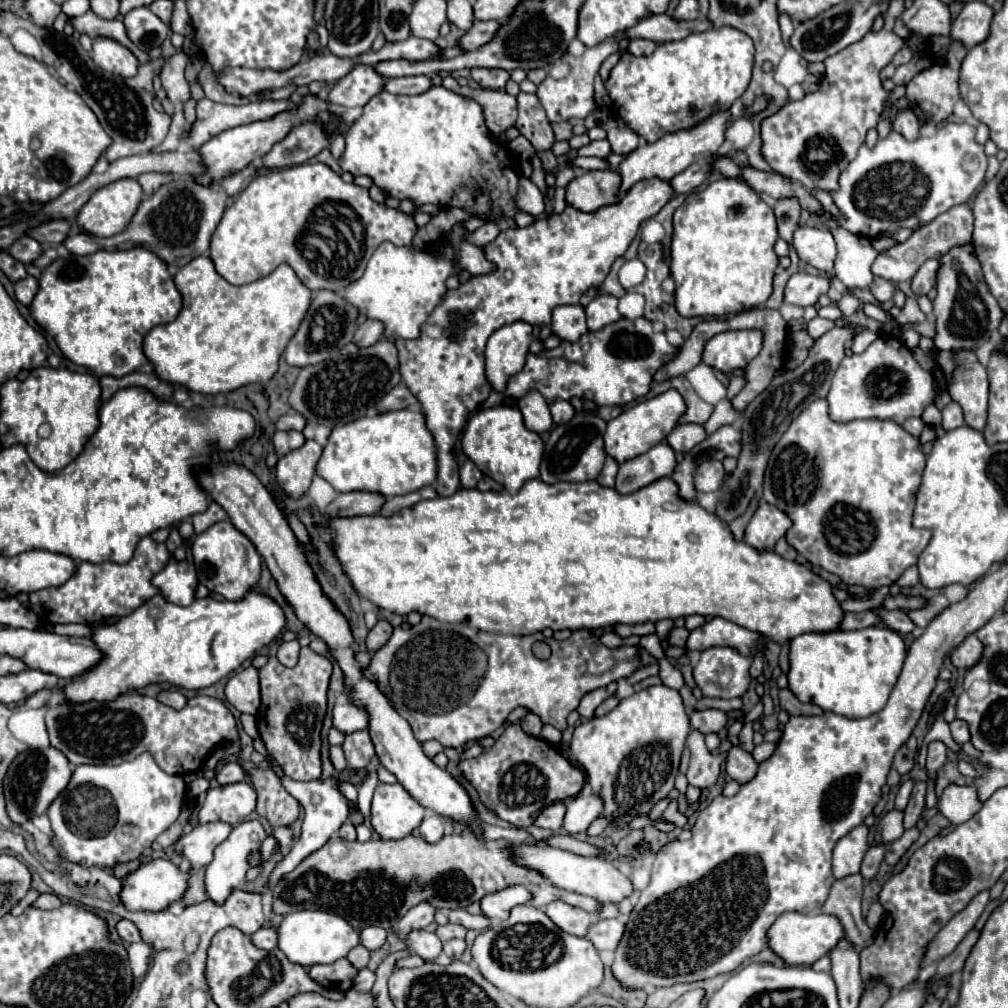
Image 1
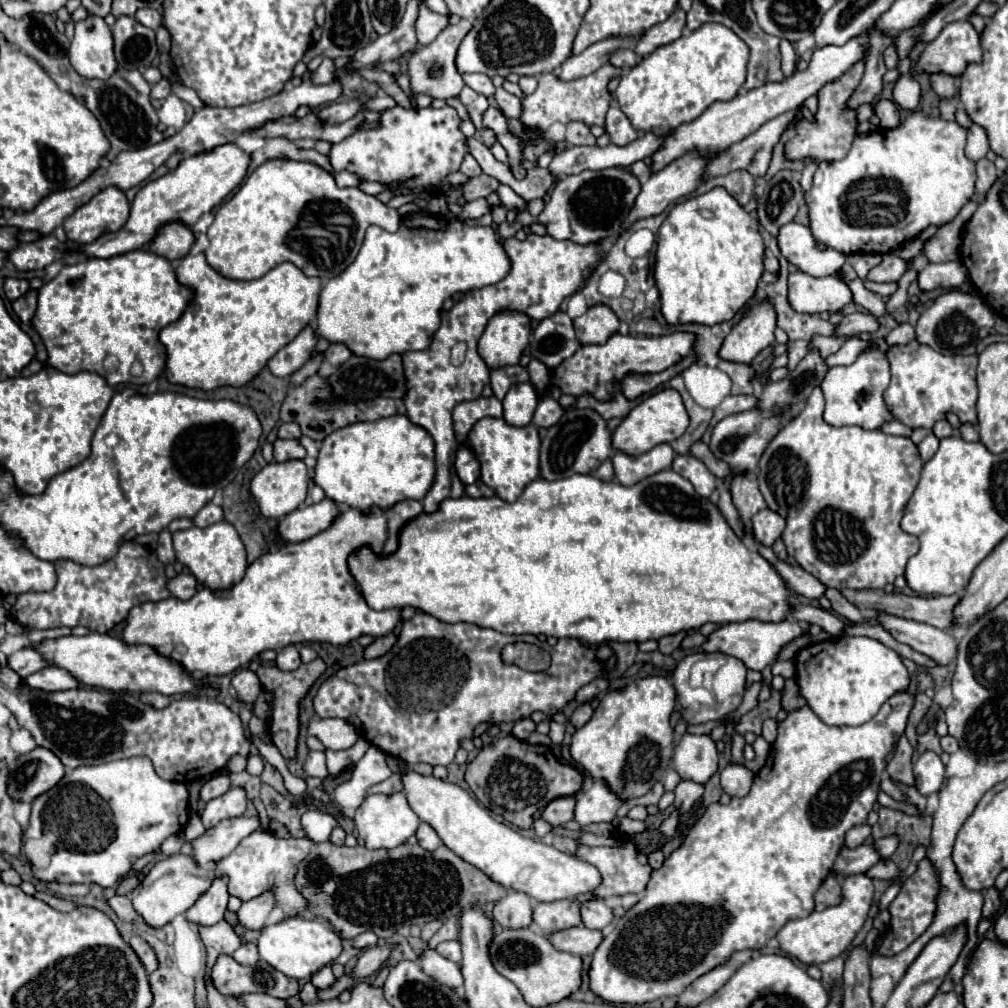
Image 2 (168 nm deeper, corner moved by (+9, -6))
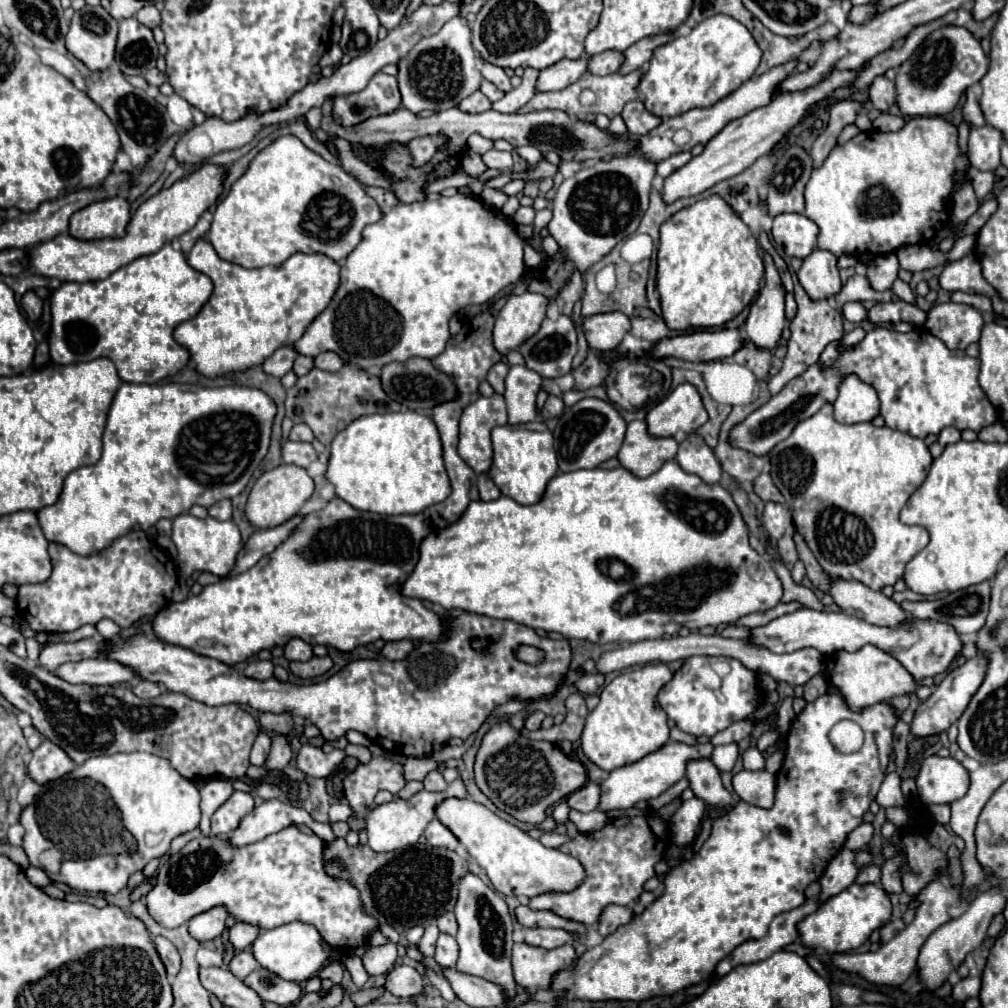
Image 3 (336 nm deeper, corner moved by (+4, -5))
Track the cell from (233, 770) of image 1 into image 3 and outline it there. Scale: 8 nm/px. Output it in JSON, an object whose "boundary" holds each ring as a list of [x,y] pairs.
{"boundary":[[[210,779],[200,787],[200,795],[202,795],[202,821],[200,821],[200,829],[204,835],[210,835],[210,817],[212,813],[234,793],[232,783],[228,779]]]}

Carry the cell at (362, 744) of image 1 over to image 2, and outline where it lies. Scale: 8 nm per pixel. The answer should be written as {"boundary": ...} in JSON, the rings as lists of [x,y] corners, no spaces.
{"boundary":[[[359,738],[351,748],[347,750],[325,750],[327,754],[327,768],[329,768],[329,774],[341,774],[345,768],[357,764],[361,760],[361,756],[367,752],[371,744],[367,744],[367,740]]]}

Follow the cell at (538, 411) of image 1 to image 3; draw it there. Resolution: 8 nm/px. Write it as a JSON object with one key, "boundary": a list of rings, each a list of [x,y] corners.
{"boundary":[[[512,365],[506,375],[506,409],[508,423],[528,423],[538,419],[536,415],[536,395],[540,391],[542,377],[536,371],[530,371],[524,365]]]}

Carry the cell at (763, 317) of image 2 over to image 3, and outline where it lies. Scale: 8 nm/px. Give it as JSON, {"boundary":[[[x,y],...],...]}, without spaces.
{"boundary":[[[764,253],[764,263],[766,263],[764,287],[750,307],[750,315],[744,331],[748,341],[754,343],[758,349],[774,349],[782,335],[782,329],[788,323],[784,317],[786,293],[780,275],[774,267],[774,261],[768,253]]]}

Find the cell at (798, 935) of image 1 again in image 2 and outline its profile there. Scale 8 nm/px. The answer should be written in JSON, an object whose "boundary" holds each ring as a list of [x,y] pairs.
{"boundary":[[[855,874],[847,876],[843,882],[843,902],[839,906],[825,908],[823,912],[811,912],[807,918],[799,920],[789,920],[779,932],[777,932],[777,942],[779,948],[791,956],[797,958],[803,964],[821,964],[827,962],[835,956],[839,956],[843,950],[847,950],[863,926],[869,906],[873,900],[873,882],[867,874]]]}

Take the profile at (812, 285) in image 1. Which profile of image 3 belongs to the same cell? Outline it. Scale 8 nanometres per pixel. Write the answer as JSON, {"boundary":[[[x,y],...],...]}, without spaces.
{"boundary":[[[814,249],[812,255],[808,255],[798,271],[798,279],[806,293],[812,299],[830,299],[834,297],[842,283],[838,277],[838,257],[830,251]]]}

